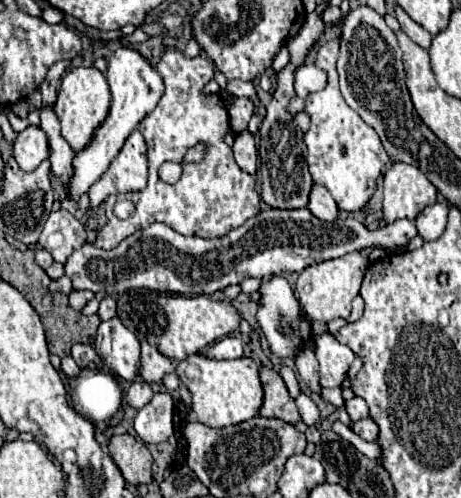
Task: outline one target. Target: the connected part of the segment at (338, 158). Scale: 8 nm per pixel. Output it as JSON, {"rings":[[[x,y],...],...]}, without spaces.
{"rings":[[[339,39],[329,41],[319,47],[315,65],[329,75],[329,83],[323,91],[311,93],[307,97],[305,111],[311,117],[311,129],[305,133],[307,143],[307,159],[313,181],[323,185],[339,209],[343,211],[359,211],[375,193],[375,181],[387,165],[389,157],[383,149],[379,135],[343,101],[339,85],[335,85],[335,59],[339,55]]]}

